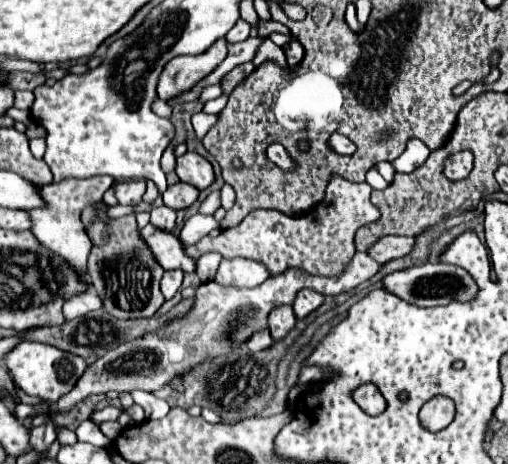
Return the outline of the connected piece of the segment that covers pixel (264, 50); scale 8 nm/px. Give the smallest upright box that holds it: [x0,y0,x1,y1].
[253,38,287,68]

